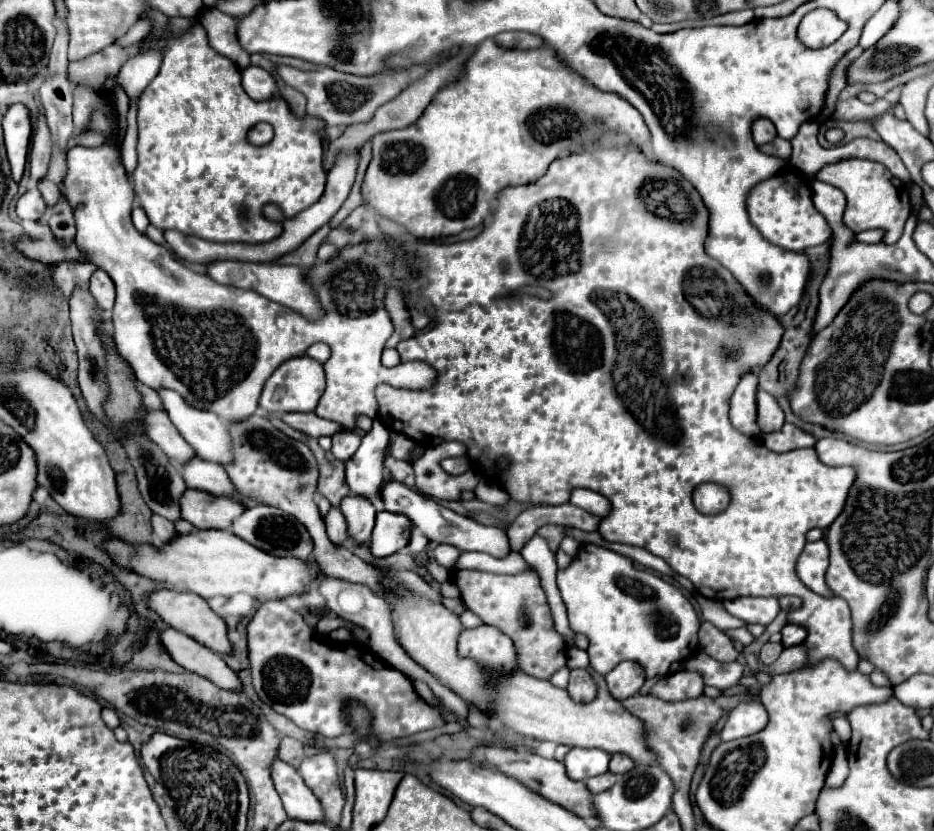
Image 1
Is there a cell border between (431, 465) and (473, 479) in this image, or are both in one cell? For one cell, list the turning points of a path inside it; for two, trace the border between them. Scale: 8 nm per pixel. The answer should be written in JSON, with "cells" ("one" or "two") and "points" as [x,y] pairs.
{"cells":"one","points":[[439,475],[443,493]]}

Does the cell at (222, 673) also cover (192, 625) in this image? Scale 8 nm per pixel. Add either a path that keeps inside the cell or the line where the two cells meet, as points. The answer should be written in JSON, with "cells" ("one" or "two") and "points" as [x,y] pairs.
{"cells":"two","points":[[166,626],[185,633],[185,635],[192,637],[201,645],[205,645],[205,647],[223,656]]}

